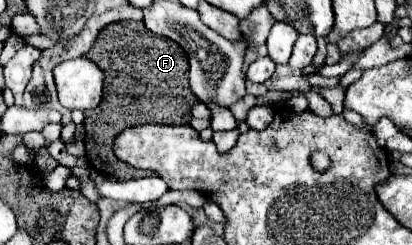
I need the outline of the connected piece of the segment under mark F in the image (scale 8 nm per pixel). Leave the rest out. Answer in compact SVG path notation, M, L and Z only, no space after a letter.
M124 20L124 22L114 22L114 24L108 24L106 28L102 28L94 46L86 54L86 58L92 60L104 72L102 102L100 102L100 106L96 106L96 110L84 112L84 128L86 128L84 146L86 146L86 158L88 158L90 166L98 172L118 176L118 180L134 180L134 178L152 176L152 172L136 170L136 168L128 166L126 162L118 160L112 154L112 144L114 144L114 138L124 128L130 128L136 124L146 124L146 122L190 124L190 120L192 120L190 110L198 102L198 98L194 96L194 92L190 90L190 84L188 84L188 56L186 56L186 52L170 38L160 38L156 34L148 34L148 30L142 22Z

